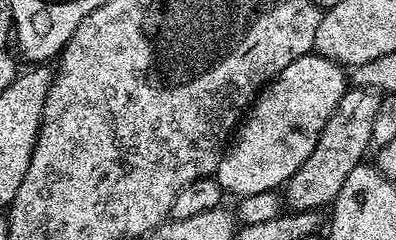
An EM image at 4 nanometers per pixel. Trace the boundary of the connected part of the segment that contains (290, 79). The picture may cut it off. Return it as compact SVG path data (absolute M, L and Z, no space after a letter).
M312 53L285 67L254 100L224 150L215 174L222 190L243 198L284 186L310 157L346 88L344 68L326 57Z

